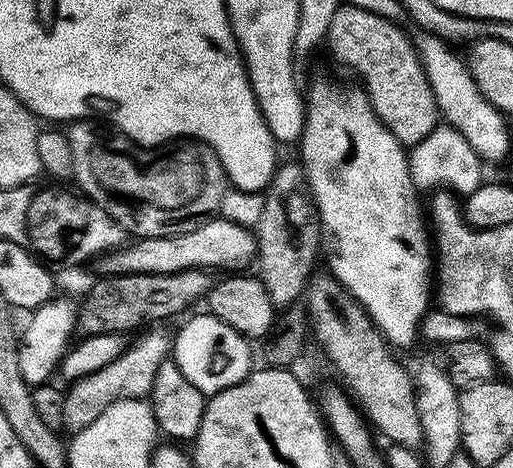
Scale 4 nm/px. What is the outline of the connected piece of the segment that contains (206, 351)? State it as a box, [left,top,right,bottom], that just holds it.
[174,311,253,393]

